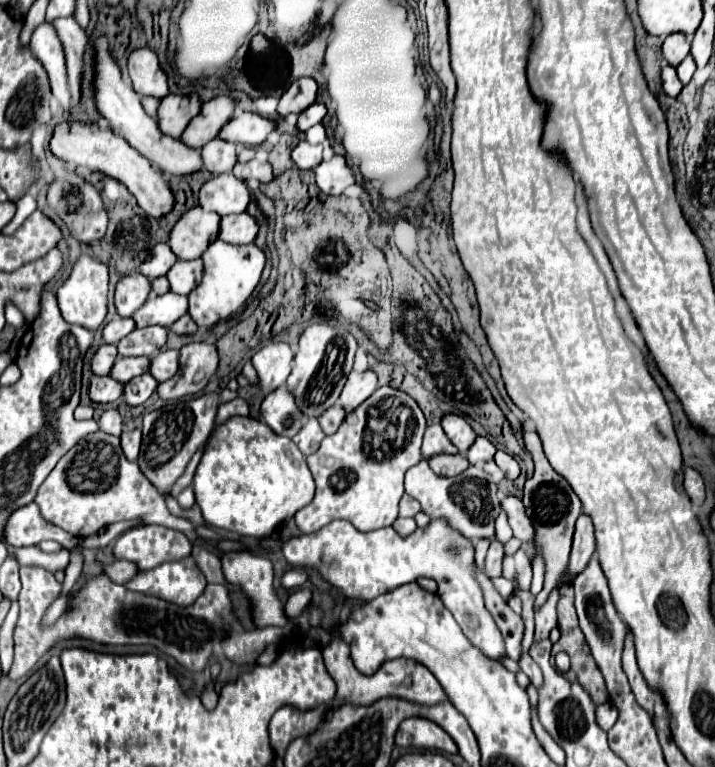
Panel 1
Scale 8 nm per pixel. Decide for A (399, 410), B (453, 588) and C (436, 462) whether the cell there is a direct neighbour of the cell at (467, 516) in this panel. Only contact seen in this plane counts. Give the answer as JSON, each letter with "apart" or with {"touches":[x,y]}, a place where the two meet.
{"A":{"touches":[406,472]},"B":{"touches":[454,528]},"C":{"touches":[440,474]}}

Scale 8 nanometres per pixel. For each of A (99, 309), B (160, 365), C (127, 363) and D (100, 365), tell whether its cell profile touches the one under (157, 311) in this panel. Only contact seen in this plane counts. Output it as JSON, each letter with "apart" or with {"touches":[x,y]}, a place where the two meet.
{"A":"apart","B":"apart","C":"apart","D":"apart"}

